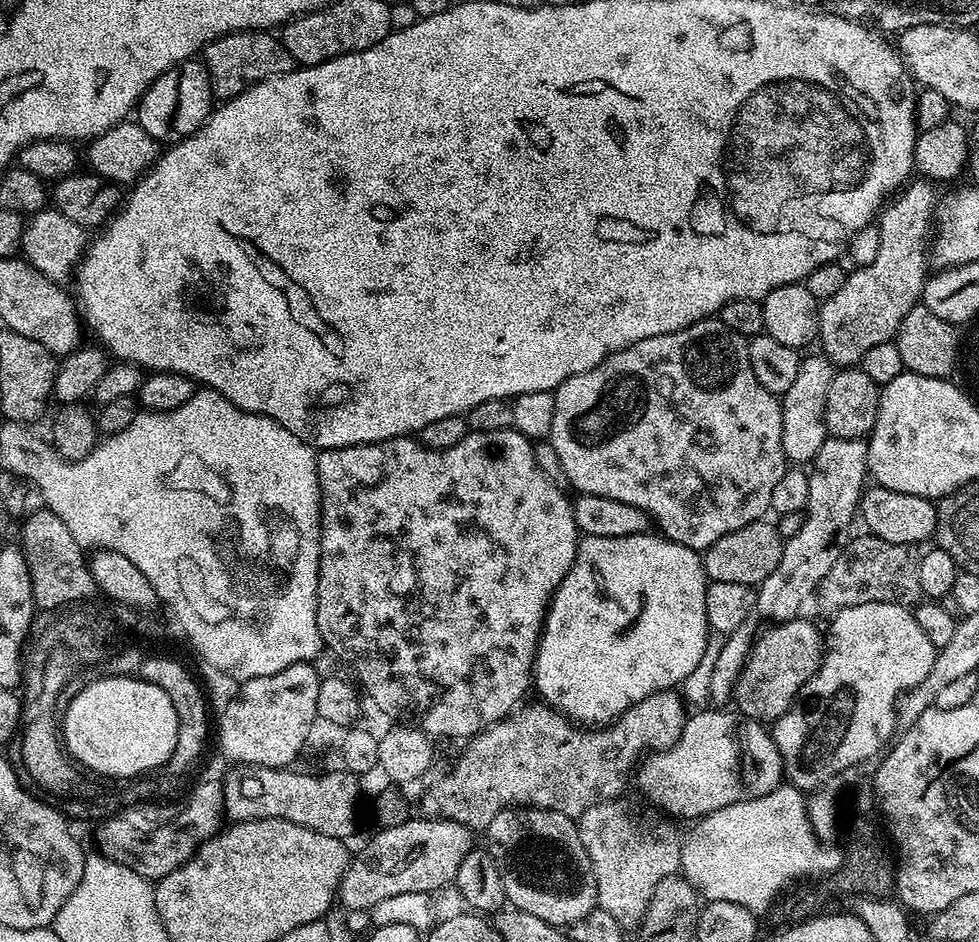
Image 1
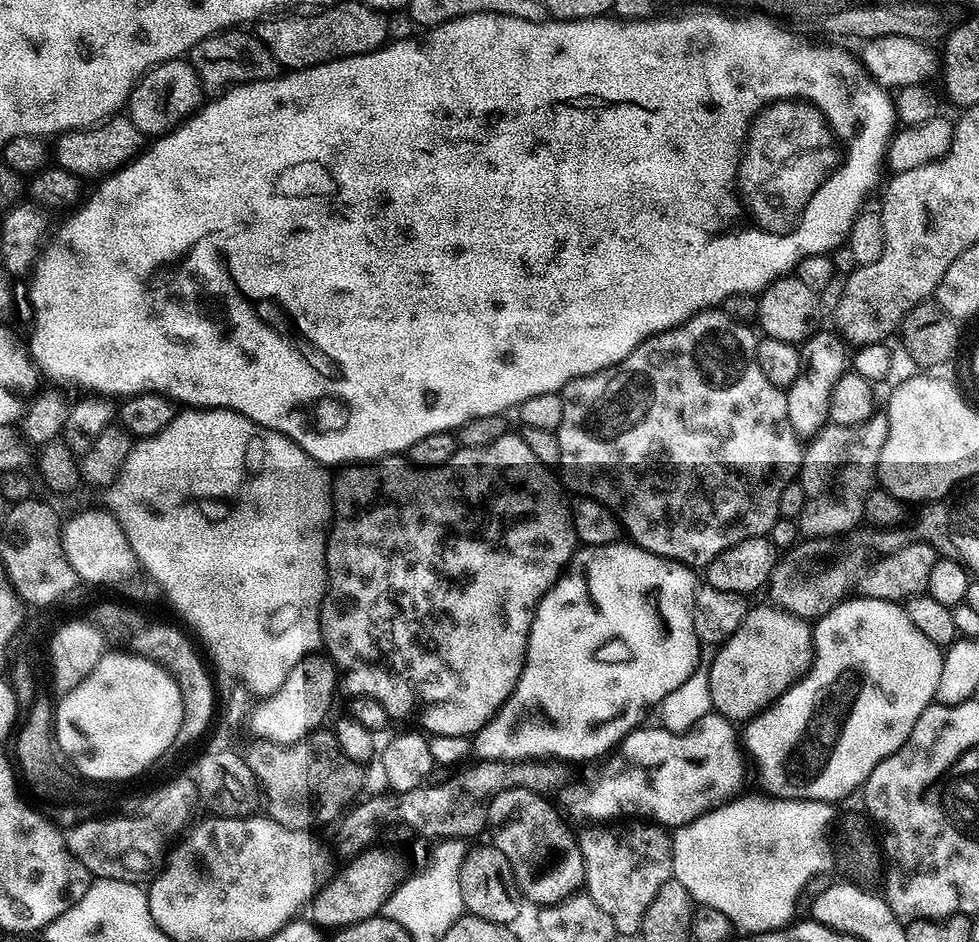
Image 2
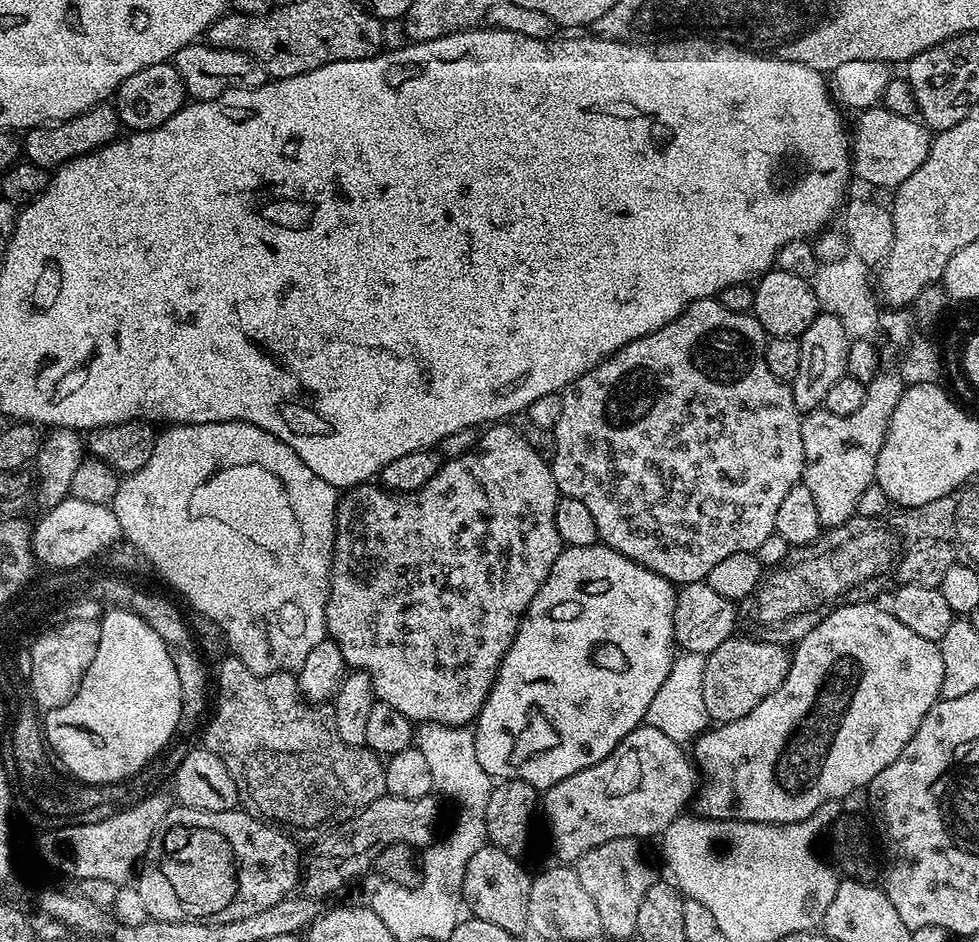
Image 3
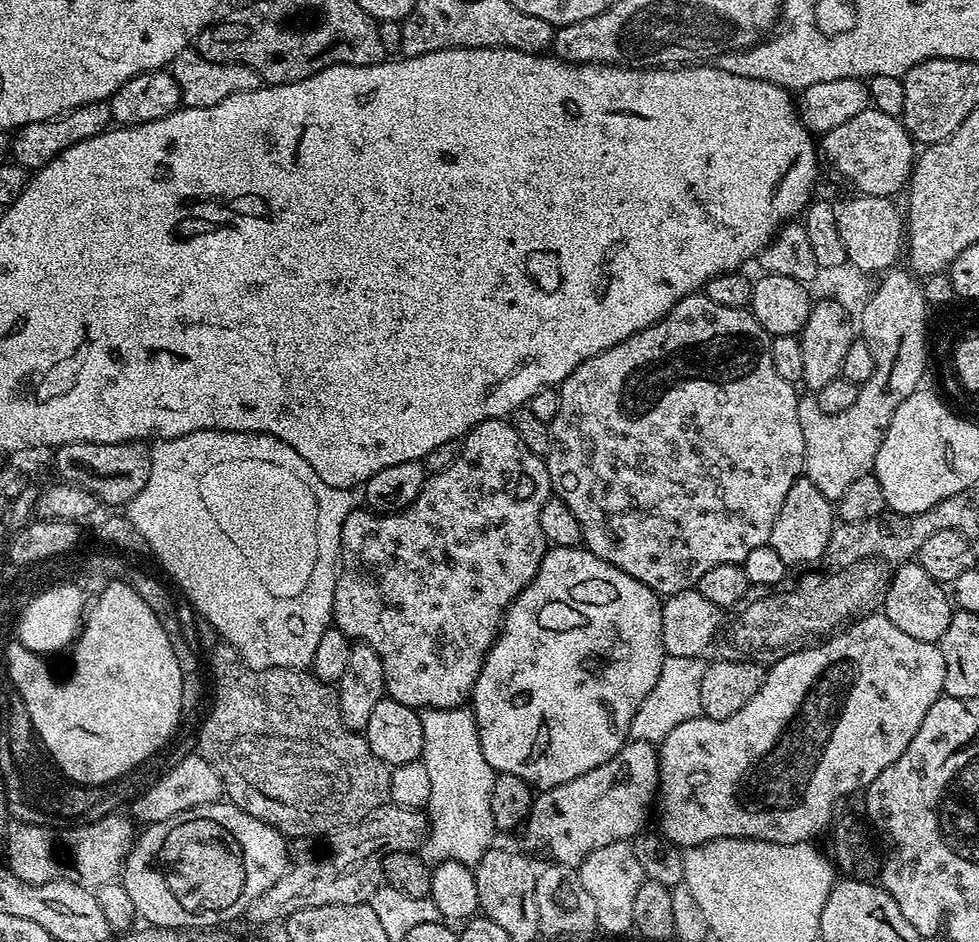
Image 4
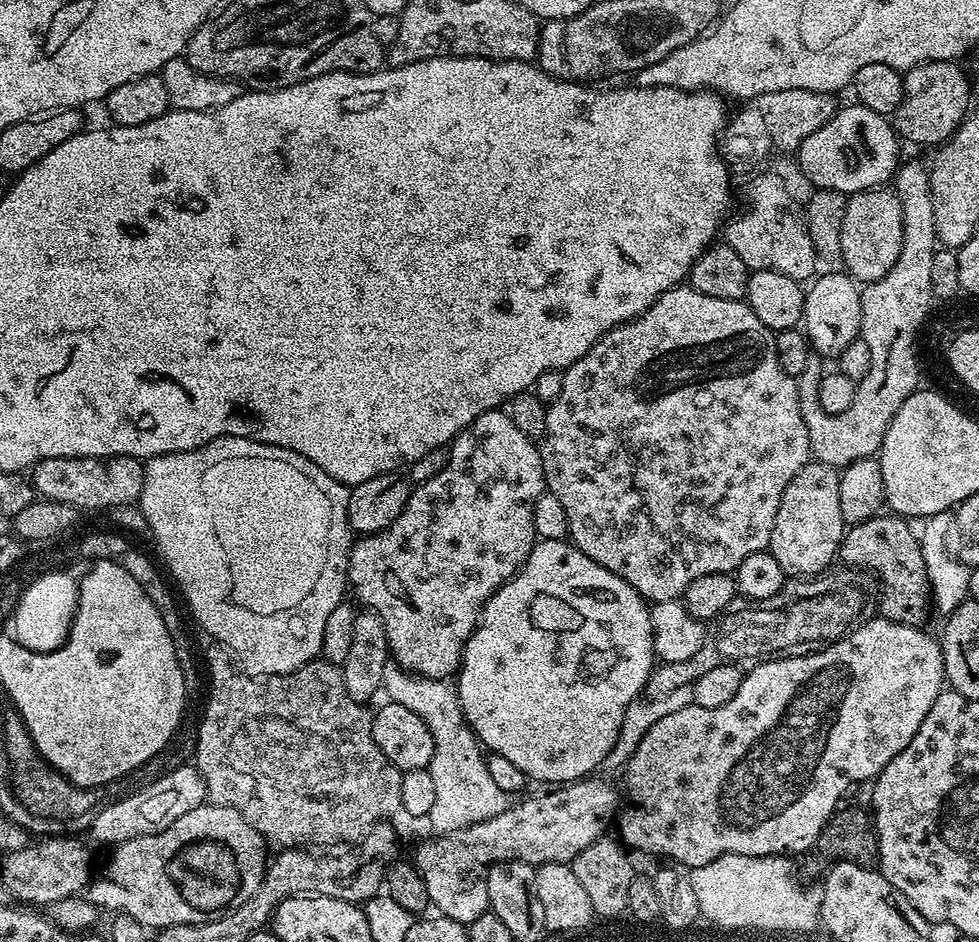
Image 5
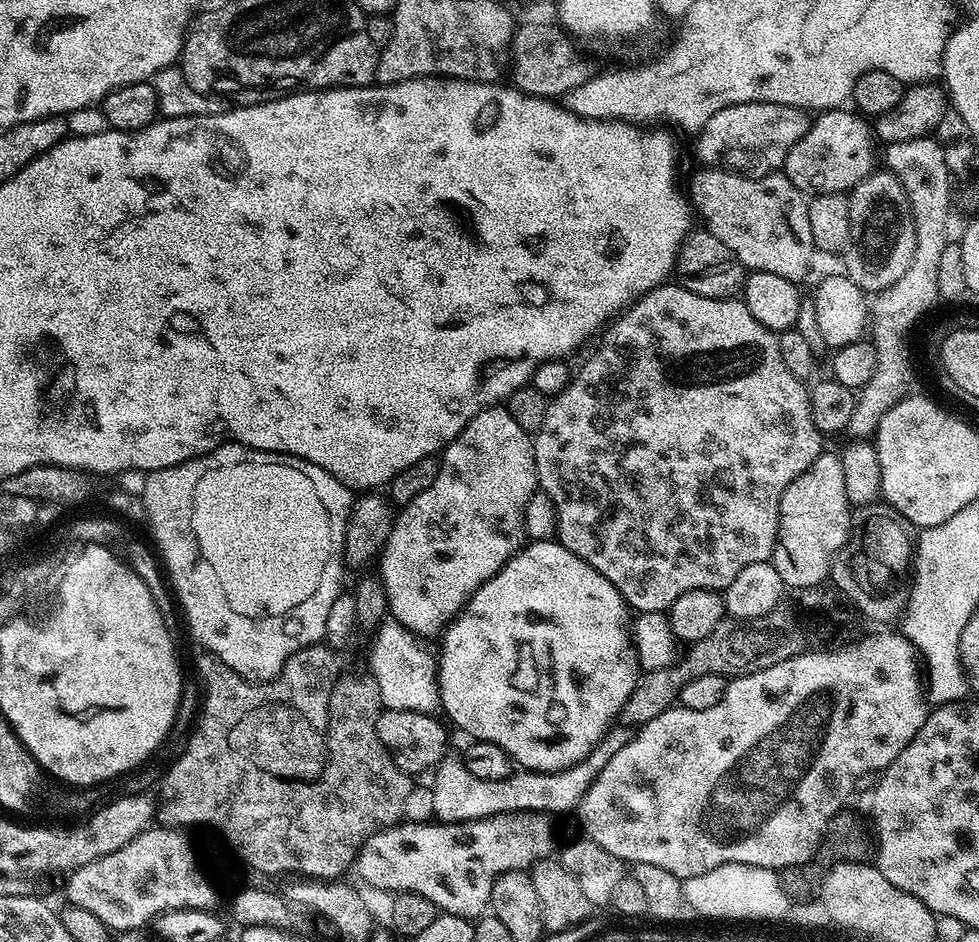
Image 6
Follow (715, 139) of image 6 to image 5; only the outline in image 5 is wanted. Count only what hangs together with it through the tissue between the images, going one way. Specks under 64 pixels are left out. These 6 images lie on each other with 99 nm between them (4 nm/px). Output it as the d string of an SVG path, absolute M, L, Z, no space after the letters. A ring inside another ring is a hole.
M774 90L770 94L758 94L751 100L745 100L736 113L731 113L725 123L718 148L723 159L764 160L771 152L795 153L800 143L814 130L822 130L838 110L837 97L830 92L814 90Z

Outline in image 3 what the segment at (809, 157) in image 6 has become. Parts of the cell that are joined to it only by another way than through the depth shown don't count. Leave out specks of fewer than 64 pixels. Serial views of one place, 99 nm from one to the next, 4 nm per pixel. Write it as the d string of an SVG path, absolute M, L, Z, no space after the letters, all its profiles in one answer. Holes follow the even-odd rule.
M873 106L861 111L860 125L850 140L850 168L860 180L873 184L876 188L899 188L922 162L926 162L932 149L933 133L919 119L911 116L890 114L882 106Z

